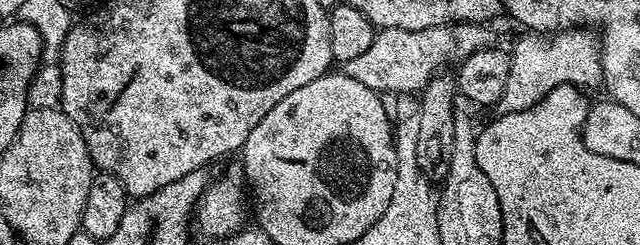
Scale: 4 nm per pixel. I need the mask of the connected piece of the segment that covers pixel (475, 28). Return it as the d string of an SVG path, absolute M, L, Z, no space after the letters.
M456 23L433 29L397 29L384 27L376 30L373 45L365 53L353 57L353 61L342 64L342 74L361 81L369 89L380 93L419 93L423 86L447 66L458 65L474 51L480 51L496 42L490 26L482 23Z

